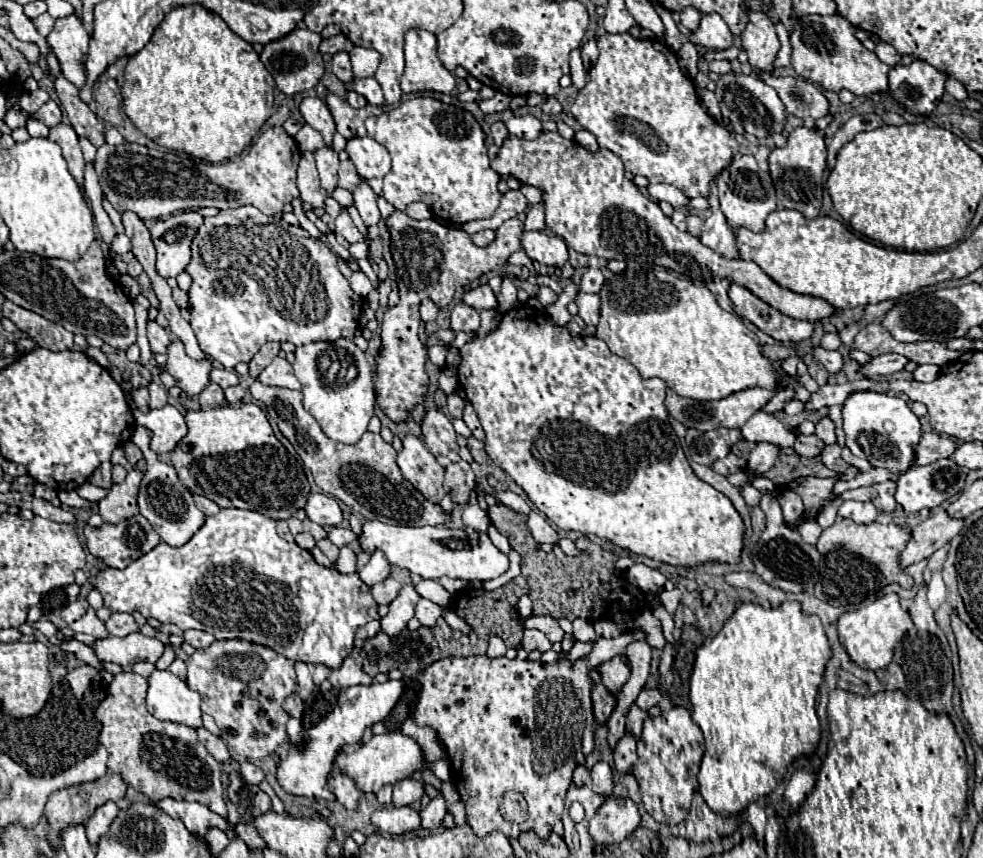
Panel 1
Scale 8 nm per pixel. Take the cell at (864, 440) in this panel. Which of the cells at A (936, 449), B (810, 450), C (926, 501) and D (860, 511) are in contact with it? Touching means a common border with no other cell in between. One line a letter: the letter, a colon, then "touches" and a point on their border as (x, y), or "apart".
A: touches (915, 447)
B: apart
C: touches (905, 471)
D: apart

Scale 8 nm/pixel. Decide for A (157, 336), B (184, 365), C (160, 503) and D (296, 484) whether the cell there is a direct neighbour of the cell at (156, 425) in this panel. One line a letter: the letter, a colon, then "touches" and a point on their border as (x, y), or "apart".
A: apart
B: apart
C: touches (150, 438)
D: touches (185, 435)

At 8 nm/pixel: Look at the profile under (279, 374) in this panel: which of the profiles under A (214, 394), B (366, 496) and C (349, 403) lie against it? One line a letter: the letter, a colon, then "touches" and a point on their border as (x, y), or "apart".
A: apart
B: touches (277, 386)
C: touches (296, 377)

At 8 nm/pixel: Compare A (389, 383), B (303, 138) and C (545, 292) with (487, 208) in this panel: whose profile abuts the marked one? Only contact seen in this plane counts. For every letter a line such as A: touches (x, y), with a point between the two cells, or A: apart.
A: touches (439, 221)
B: apart
C: apart

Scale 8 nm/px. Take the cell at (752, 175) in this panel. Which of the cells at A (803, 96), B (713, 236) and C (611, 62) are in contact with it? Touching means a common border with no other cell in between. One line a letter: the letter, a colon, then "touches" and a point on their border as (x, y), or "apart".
A: apart
B: touches (725, 218)
C: touches (730, 160)

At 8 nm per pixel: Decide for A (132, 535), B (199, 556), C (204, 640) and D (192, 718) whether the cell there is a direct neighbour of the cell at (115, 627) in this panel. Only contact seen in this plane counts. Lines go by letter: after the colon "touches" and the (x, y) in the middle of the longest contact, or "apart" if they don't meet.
A: apart
B: touches (122, 612)
C: apart
D: apart

